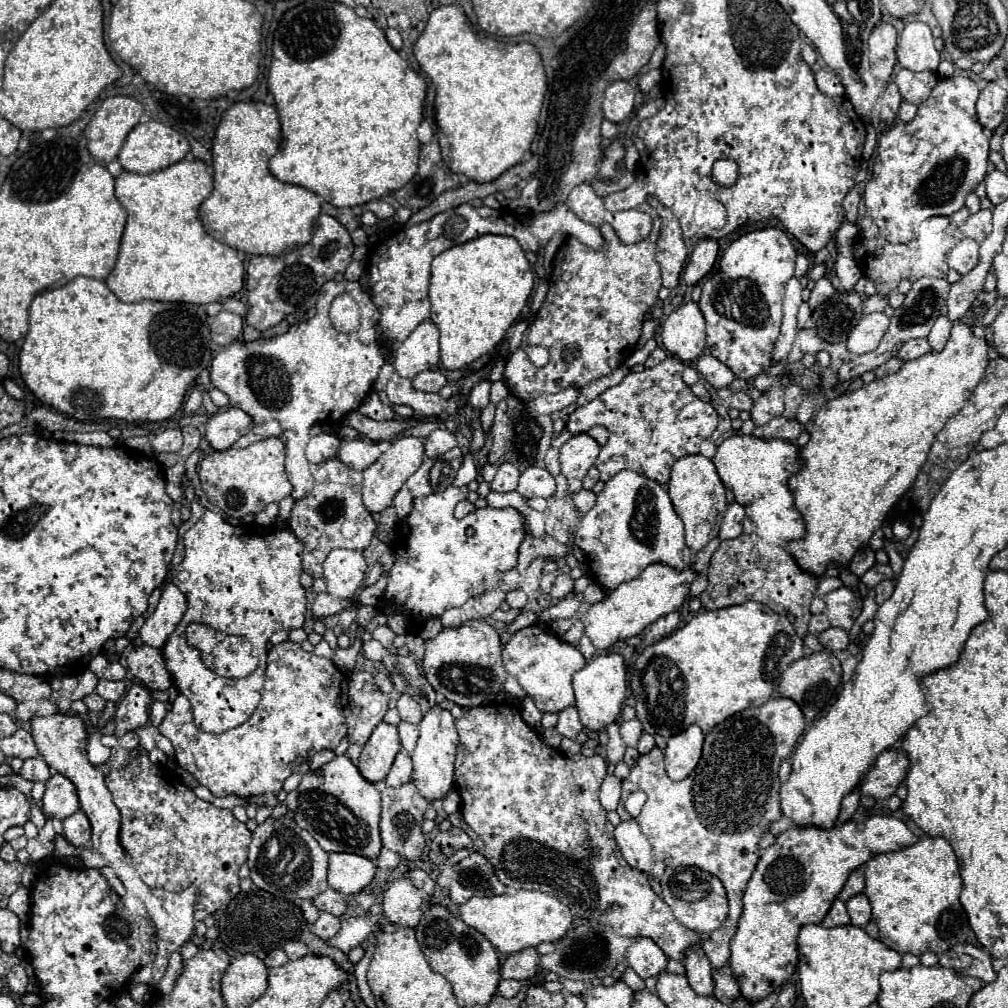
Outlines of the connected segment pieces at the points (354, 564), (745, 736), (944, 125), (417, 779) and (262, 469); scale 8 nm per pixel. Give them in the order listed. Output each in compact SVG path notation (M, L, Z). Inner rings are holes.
M331 550L325 560L327 592L337 598L351 598L361 586L367 572L367 562L357 550Z
M783 696L769 698L765 704L757 708L755 706L747 708L719 722L705 736L703 758L689 778L681 782L671 782L663 770L659 748L655 748L649 754L641 756L631 766L631 774L623 780L623 798L619 806L619 816L621 820L631 820L631 814L623 806L631 792L641 790L647 794L647 802L643 804L643 810L635 818L635 822L641 826L647 840L651 842L655 860L665 860L669 866L699 866L715 874L727 890L729 916L723 922L723 928L711 932L703 942L713 968L723 968L729 962L729 940L737 930L737 922L743 912L743 894L755 870L755 862L759 858L759 838L763 836L763 832L767 832L771 822L781 818L781 810L779 810L781 782L777 778L777 768L779 762L791 754L795 740L803 732L803 728L805 728L805 714L793 698L783 698Z
M955 74L951 78L941 78L939 84L933 88L931 96L919 104L919 112L915 120L909 124L897 124L887 130L879 138L875 166L873 166L873 180L865 184L863 202L867 214L879 226L879 236L889 242L911 242L917 228L933 218L933 216L953 216L959 208L965 206L965 198L973 192L987 176L987 162L989 162L989 136L985 128L977 120L975 100L979 96L977 82L969 76Z
M439 706L431 708L419 724L419 742L417 742L417 748L411 754L411 760L413 760L413 766L415 766L413 782L419 790L419 794L423 794L423 798L427 798L427 802L443 800L453 788L457 742L459 740L457 740L453 716L447 710L441 710Z
M265 438L247 448L229 448L211 452L199 466L201 488L209 502L221 508L231 518L257 514L267 504L281 502L291 494L291 484L285 476L285 446L279 438Z

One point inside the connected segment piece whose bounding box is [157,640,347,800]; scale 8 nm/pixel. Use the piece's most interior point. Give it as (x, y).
(302, 712)

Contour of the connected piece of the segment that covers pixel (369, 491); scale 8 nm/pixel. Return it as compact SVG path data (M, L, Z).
M403 436L403 438L395 440L395 442L377 458L377 462L373 462L373 464L363 472L363 476L365 476L365 482L363 482L363 506L365 506L365 510L367 510L369 514L379 514L379 512L383 512L383 510L391 504L391 500L393 500L393 496L397 494L397 490L405 484L405 480L419 468L421 460L423 460L423 444L421 444L419 438L415 438L415 436Z

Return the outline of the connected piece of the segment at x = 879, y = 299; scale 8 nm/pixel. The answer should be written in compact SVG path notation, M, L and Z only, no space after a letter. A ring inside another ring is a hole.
M871 296L865 300L863 306L863 314L873 314L873 312L883 312L883 308L887 306L887 298L885 296Z

